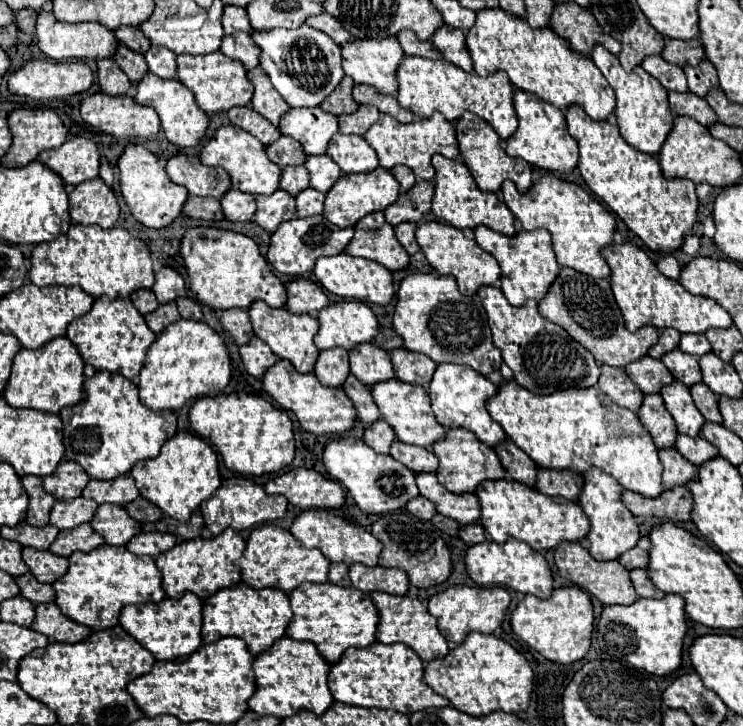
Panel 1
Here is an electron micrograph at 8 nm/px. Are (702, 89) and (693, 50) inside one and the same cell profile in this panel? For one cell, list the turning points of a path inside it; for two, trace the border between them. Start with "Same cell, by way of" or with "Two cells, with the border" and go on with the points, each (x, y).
Two cells, with the border (683, 68), (688, 65), (692, 67), (697, 67), (702, 61), (704, 61), (704, 59), (706, 59)

